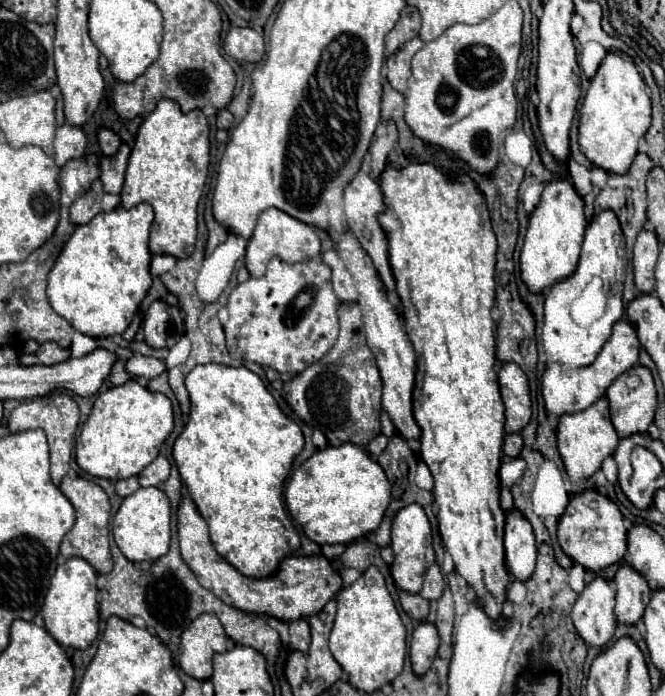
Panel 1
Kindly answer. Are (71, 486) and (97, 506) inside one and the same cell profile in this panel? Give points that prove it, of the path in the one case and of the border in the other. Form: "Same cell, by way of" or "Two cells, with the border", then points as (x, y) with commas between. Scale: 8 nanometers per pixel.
Same cell, by way of (78, 499), (95, 508)

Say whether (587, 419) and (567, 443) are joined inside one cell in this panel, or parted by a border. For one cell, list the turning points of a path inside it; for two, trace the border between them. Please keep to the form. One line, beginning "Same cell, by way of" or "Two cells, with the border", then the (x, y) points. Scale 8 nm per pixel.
Same cell, by way of (574, 428)

